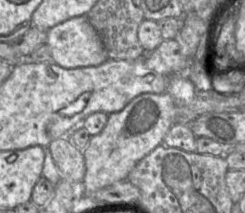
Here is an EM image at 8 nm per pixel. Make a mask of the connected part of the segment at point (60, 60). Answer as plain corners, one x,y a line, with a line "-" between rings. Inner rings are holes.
87,16
72,17
50,28
45,44
50,48
52,62
65,69
98,66
109,59
100,36

